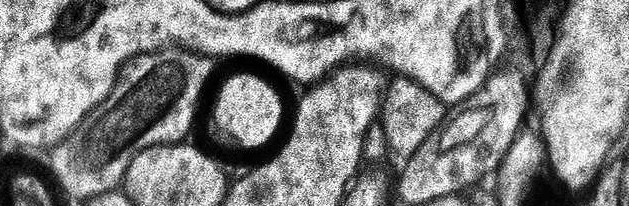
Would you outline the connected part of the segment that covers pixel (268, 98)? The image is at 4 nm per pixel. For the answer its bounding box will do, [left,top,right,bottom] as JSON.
[213,73,285,149]

